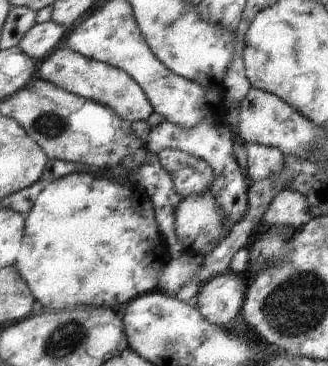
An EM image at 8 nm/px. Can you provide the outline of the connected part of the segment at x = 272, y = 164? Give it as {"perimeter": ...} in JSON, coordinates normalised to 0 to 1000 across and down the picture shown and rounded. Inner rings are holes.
{"perimeter":[[[741,388],[753,410],[753,484],[759,495],[790,495],[826,475],[851,475],[869,459],[857,410],[838,402]]]}

